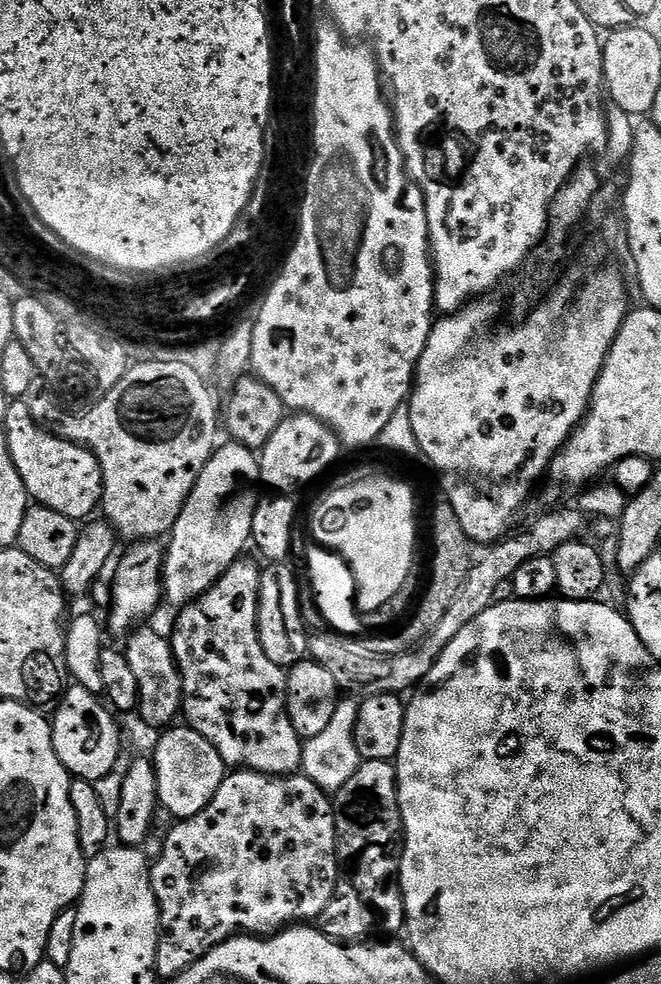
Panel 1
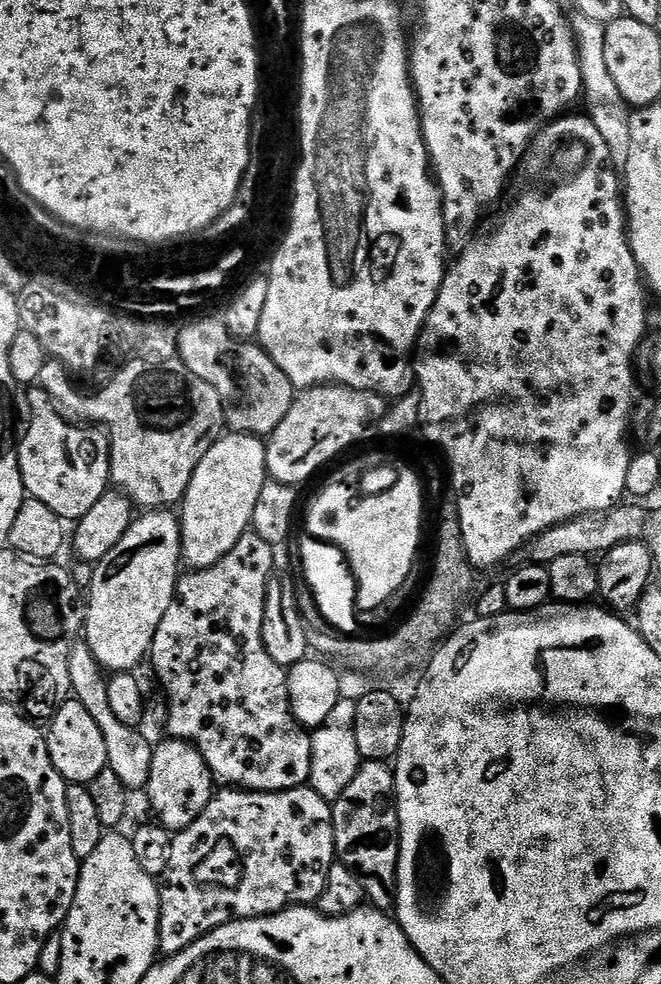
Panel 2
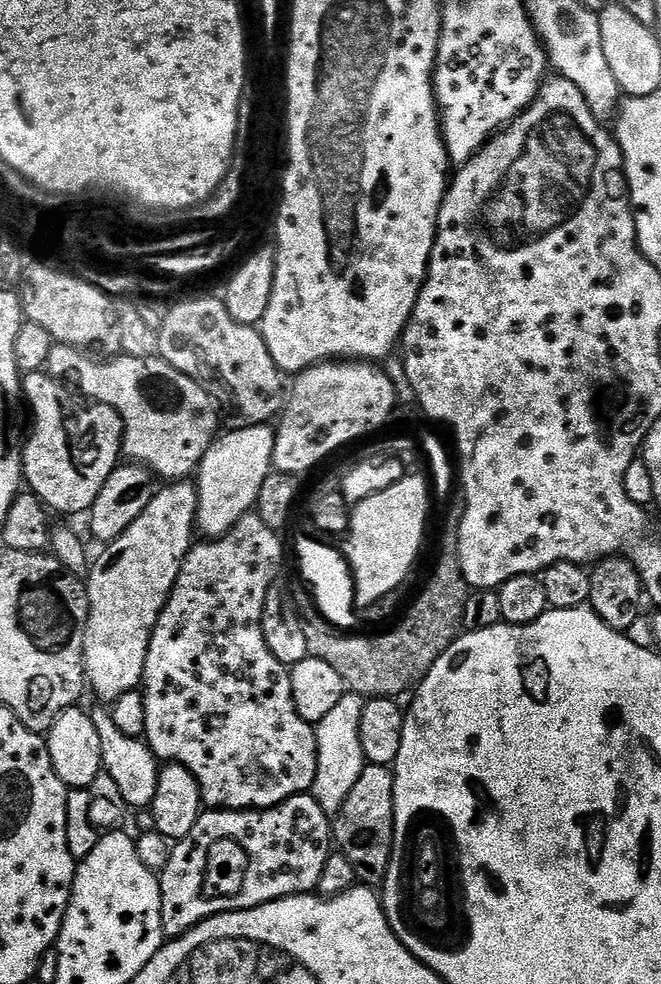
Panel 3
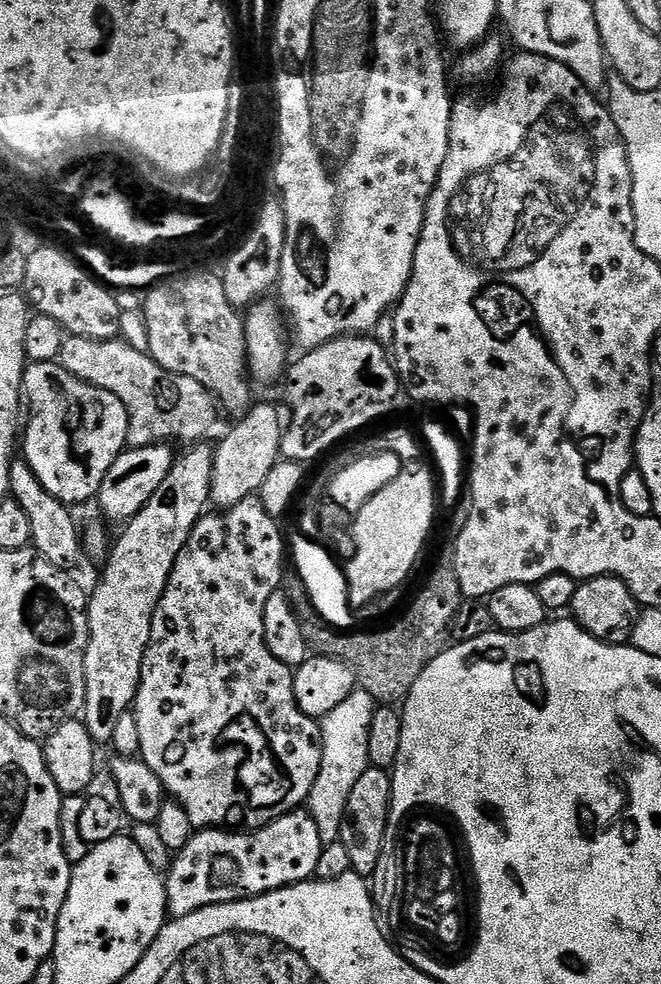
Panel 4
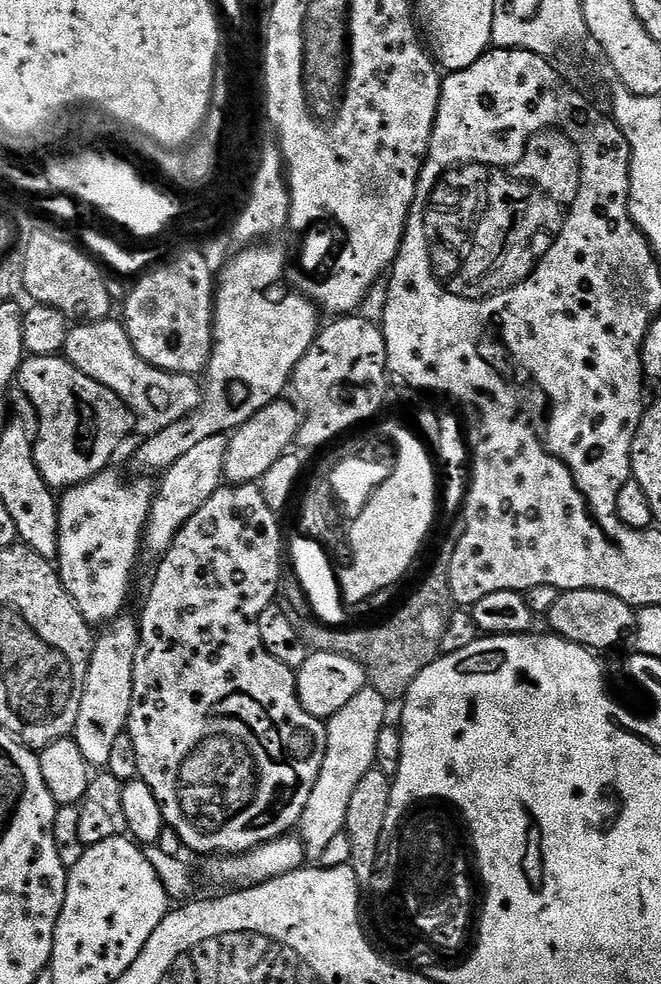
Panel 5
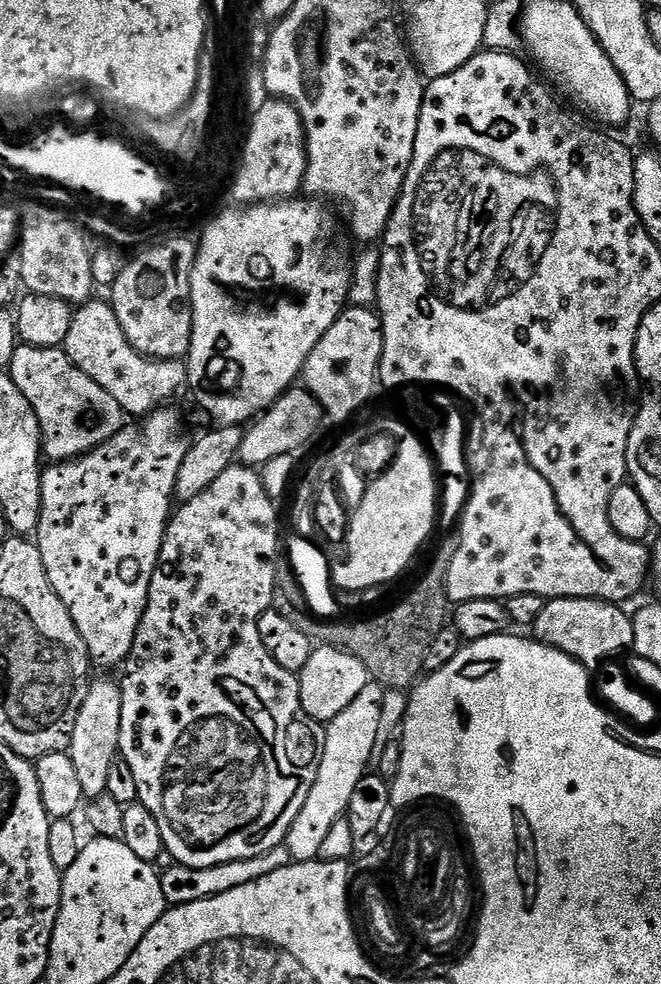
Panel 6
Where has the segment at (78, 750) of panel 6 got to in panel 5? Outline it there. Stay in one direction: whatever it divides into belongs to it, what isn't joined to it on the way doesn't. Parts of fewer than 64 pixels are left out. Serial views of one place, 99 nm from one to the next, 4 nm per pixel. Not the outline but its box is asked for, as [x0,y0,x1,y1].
[74,614,140,769]

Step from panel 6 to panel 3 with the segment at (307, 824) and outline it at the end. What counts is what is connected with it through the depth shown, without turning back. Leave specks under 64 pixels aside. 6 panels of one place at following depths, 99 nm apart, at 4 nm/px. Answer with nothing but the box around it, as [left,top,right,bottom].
[310,690,365,814]

